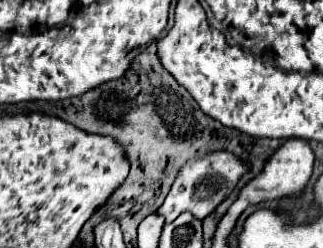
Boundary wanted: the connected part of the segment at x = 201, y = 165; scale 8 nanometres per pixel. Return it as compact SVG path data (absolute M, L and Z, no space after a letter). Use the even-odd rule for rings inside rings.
M212 151L212 153L204 155L204 157L192 157L192 159L188 159L182 165L182 169L178 171L178 175L174 179L174 185L172 185L166 201L158 209L158 215L162 215L166 219L166 223L174 221L184 211L192 213L198 219L208 217L234 191L234 187L238 185L240 177L248 169L250 169L250 165L244 159L236 157L234 153L226 153L226 151Z

